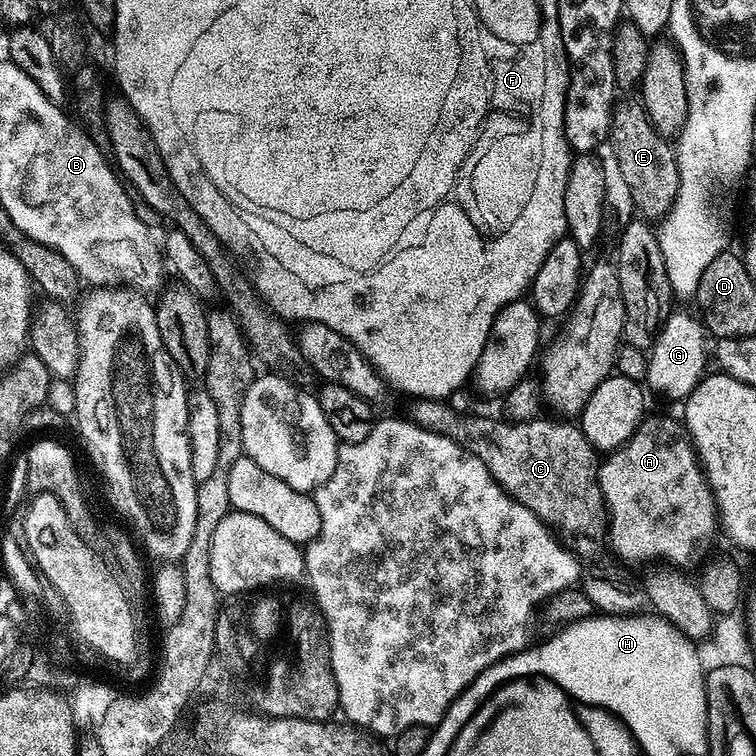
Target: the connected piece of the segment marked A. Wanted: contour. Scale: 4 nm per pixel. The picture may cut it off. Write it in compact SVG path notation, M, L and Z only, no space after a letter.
M652 415L644 419L635 434L601 463L600 489L610 517L610 544L624 560L654 560L662 556L668 559L665 561L680 566L692 547L718 528L712 488L700 466L692 438L679 419Z

